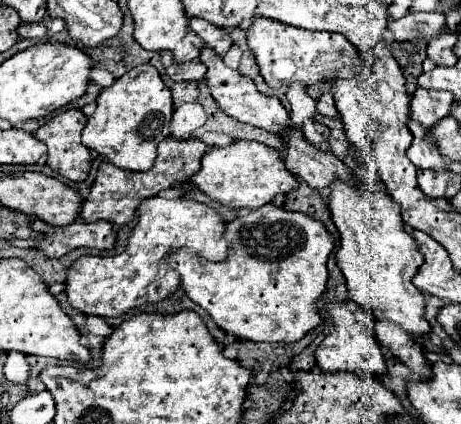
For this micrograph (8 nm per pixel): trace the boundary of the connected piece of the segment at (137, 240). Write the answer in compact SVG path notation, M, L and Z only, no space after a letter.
M150 197L142 199L138 205L138 223L130 231L126 249L120 255L114 257L96 257L96 255L84 255L68 269L66 277L66 295L68 303L78 309L84 315L98 315L98 317L118 317L130 309L142 307L144 303L156 303L168 295L172 295L180 286L180 277L174 269L164 263L166 255L174 249L194 249L196 255L208 259L208 261L224 261L226 259L226 241L222 237L224 233L224 221L220 215L210 209L204 203L192 201L192 199L160 199Z

